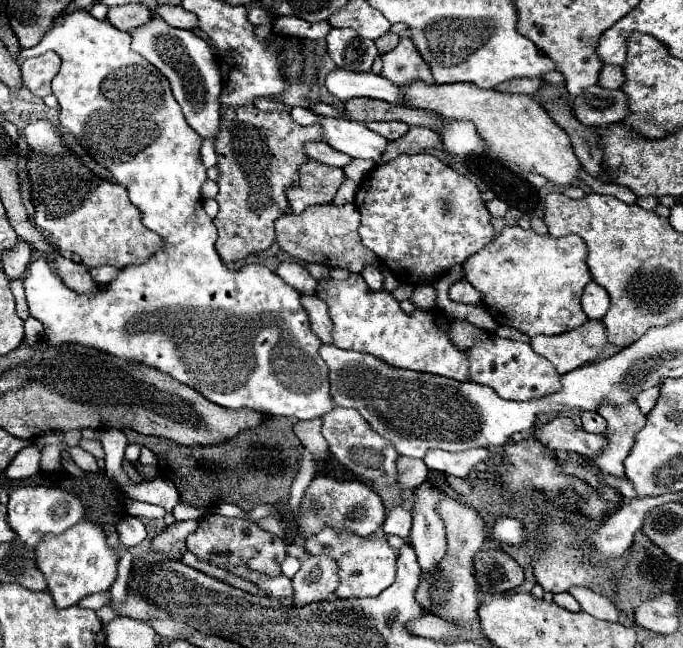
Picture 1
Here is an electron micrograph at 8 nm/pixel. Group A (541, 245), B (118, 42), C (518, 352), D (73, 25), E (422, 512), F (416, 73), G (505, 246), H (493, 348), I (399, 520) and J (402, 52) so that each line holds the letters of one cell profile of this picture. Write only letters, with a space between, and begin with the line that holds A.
A G
B D
C H
E
F J
I

